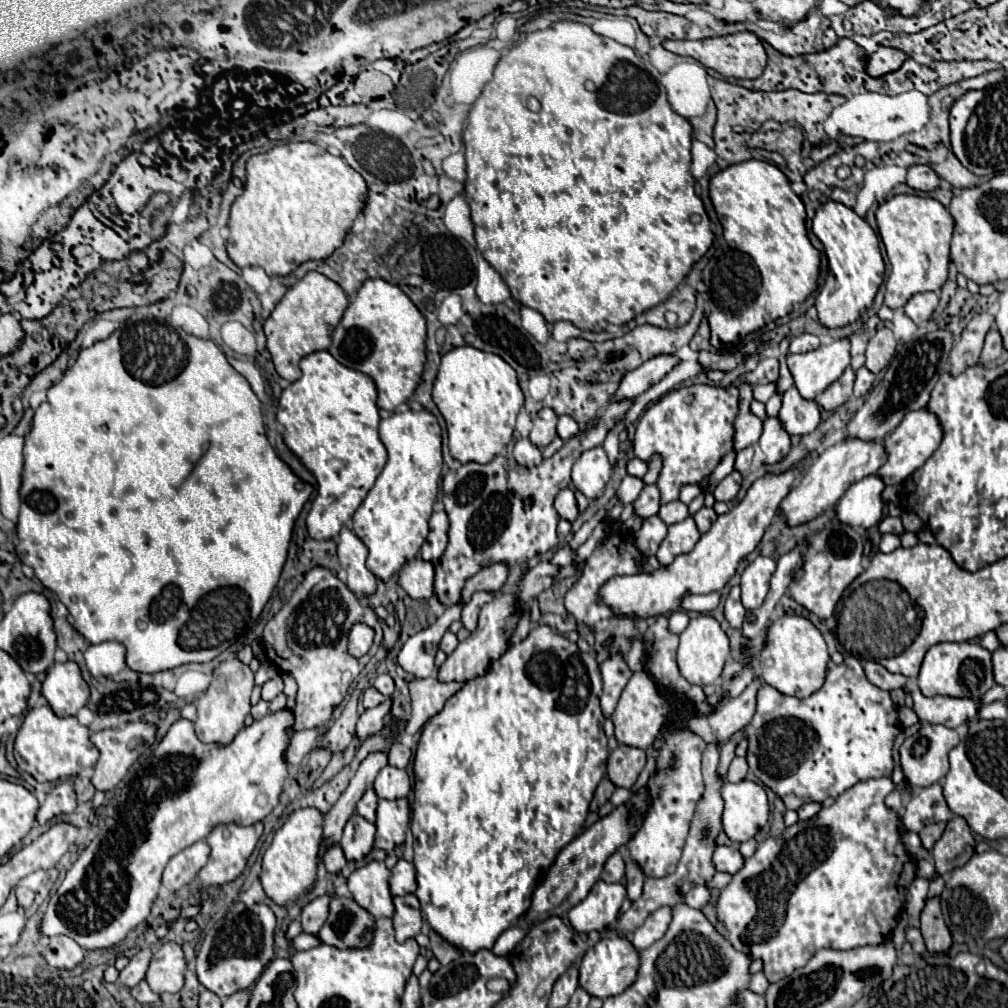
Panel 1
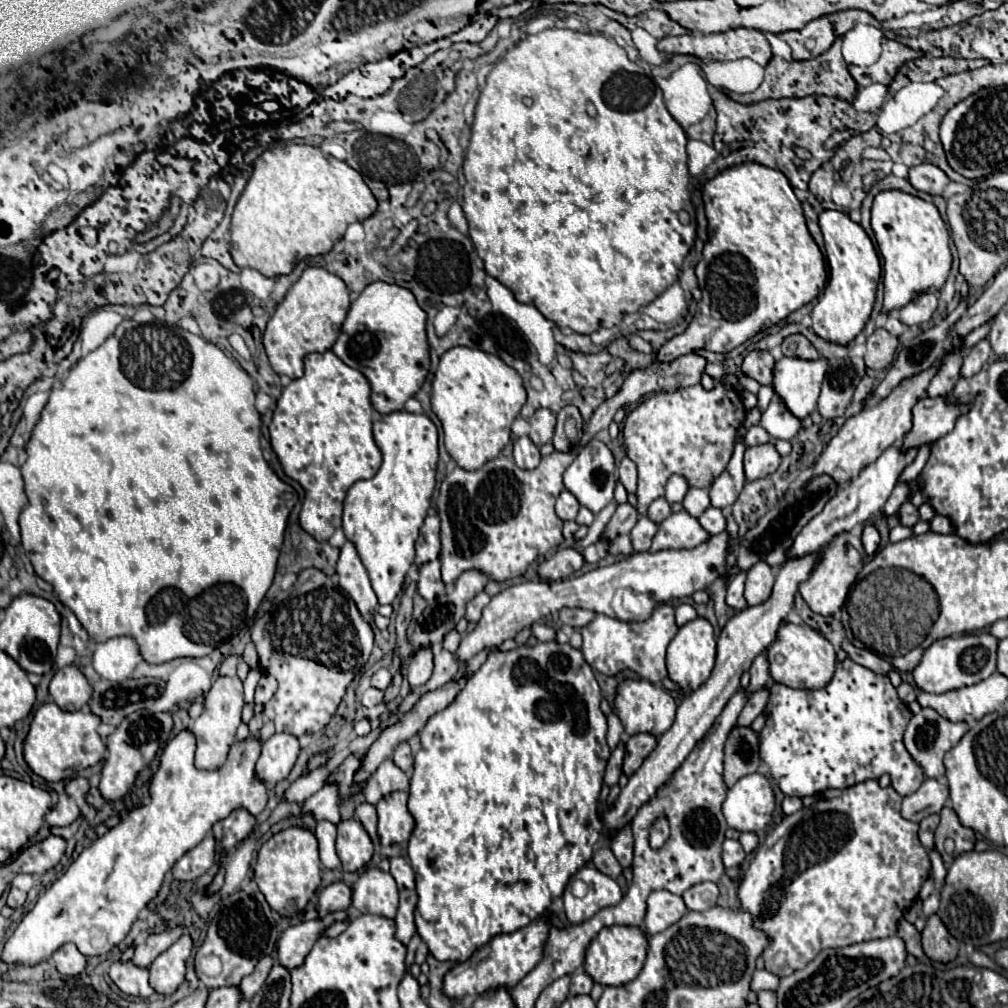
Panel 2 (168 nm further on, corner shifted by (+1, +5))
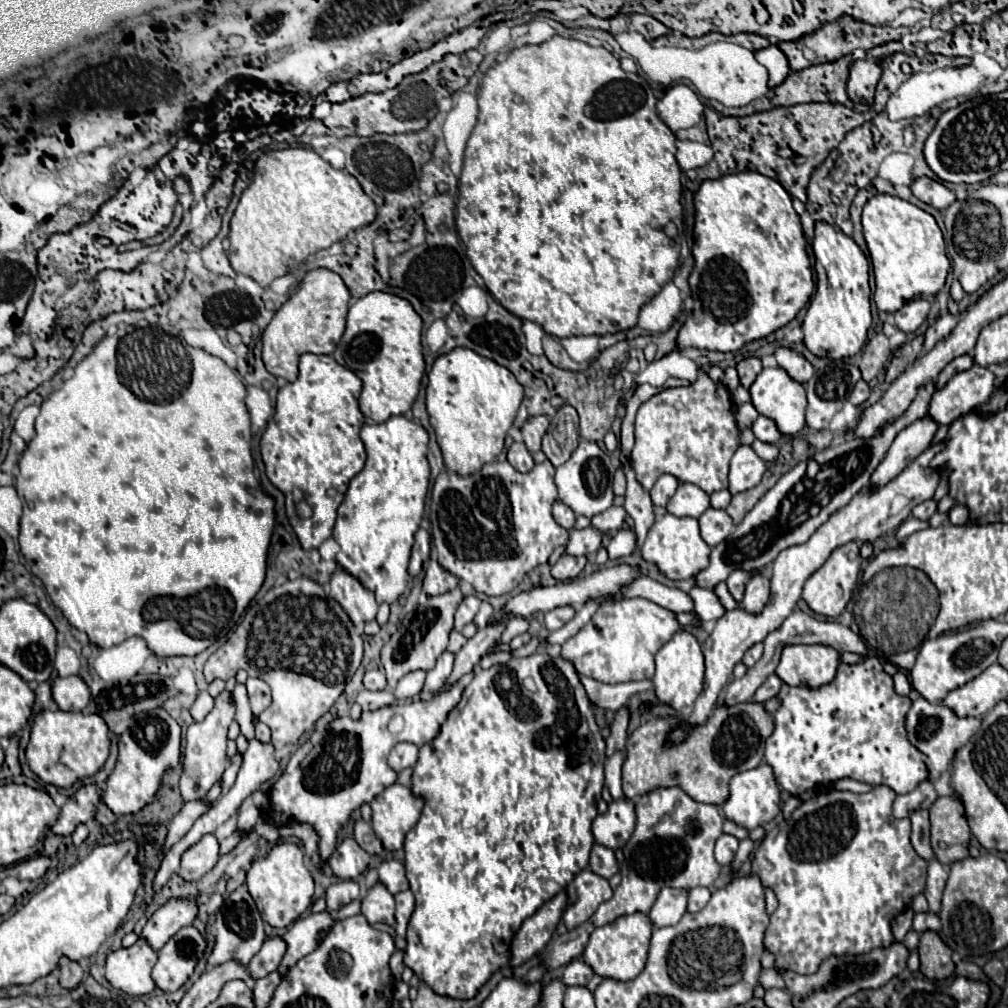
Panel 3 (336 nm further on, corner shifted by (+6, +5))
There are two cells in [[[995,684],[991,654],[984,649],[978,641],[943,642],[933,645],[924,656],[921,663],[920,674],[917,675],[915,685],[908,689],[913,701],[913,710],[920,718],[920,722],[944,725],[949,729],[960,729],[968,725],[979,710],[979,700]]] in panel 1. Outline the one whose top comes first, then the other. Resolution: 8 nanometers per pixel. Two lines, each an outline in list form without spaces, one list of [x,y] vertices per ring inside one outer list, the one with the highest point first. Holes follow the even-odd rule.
[[[978,641],[943,642],[924,656],[915,685],[925,697],[947,696],[980,700],[995,684],[991,654]]]
[[[916,685],[908,689],[913,701],[913,710],[920,722],[944,725],[949,729],[960,729],[968,725],[979,710],[979,700],[947,696],[925,697]]]

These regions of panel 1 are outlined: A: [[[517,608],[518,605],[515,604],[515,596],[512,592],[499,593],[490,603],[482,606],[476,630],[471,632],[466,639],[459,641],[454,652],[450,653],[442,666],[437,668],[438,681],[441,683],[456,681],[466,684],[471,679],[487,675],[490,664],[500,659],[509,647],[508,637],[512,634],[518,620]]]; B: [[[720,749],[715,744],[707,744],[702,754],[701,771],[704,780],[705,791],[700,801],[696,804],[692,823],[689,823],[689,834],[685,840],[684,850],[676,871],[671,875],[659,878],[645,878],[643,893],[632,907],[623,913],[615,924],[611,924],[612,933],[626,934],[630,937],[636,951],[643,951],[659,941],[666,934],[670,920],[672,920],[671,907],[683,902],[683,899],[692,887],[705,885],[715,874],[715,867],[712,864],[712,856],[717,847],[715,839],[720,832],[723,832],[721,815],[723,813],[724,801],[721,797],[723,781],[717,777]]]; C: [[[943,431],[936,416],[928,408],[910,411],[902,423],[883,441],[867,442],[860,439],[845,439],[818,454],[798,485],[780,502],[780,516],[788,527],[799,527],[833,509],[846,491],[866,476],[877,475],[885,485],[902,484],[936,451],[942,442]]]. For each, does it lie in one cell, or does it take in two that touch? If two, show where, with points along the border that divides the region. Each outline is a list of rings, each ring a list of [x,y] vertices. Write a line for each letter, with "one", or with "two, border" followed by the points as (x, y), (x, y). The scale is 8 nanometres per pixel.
A: one
B: two, border (670, 907), (660, 906), (654, 910), (629, 936)
C: two, border (882, 441), (886, 456), (876, 473)

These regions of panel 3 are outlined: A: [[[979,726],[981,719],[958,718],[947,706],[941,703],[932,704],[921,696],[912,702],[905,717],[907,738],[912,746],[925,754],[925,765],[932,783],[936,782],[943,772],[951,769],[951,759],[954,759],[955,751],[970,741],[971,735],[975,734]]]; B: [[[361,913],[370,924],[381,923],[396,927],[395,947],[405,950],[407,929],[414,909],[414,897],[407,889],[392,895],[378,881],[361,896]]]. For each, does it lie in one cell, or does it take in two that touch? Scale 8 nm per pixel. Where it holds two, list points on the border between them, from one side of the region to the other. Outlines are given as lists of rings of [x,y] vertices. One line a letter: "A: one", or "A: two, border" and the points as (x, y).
A: one
B: two, border (395, 895), (394, 922), (396, 926)

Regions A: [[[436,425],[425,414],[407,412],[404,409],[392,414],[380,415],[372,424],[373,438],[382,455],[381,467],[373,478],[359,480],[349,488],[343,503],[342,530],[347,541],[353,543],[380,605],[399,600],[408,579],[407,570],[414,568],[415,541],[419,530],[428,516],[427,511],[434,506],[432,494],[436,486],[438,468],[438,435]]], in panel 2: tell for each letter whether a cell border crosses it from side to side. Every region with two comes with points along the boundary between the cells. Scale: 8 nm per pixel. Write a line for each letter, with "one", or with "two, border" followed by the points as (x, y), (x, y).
A: one

